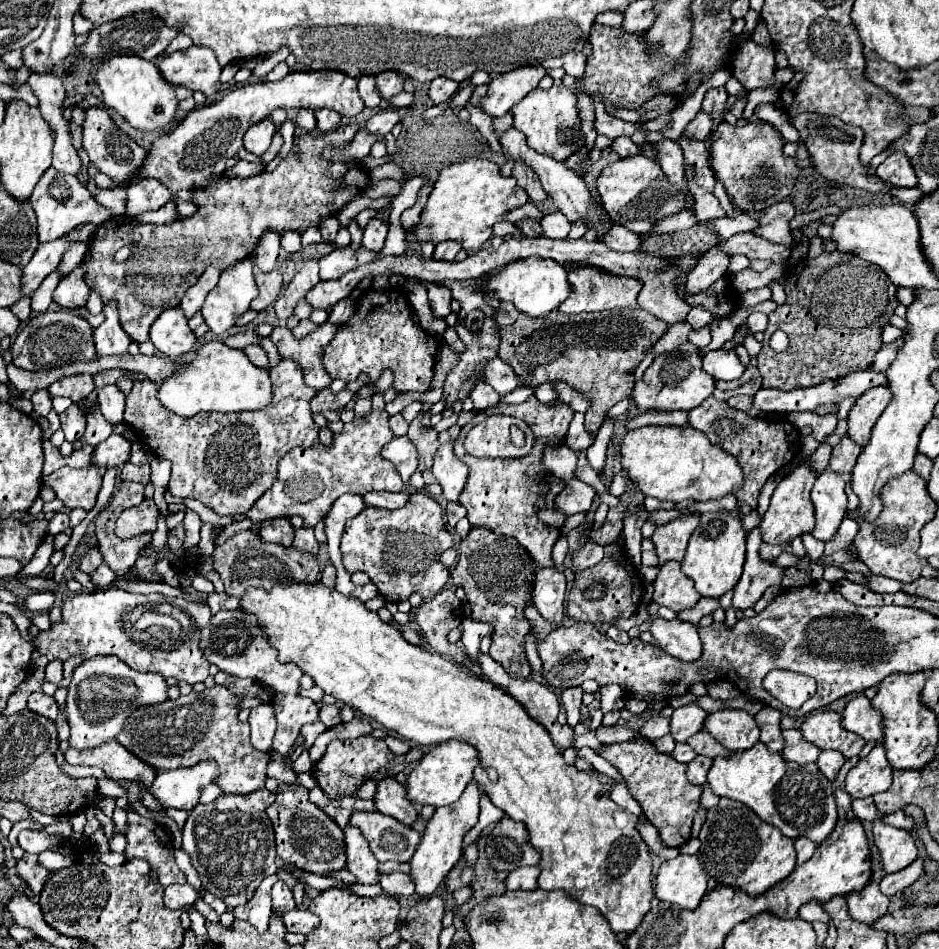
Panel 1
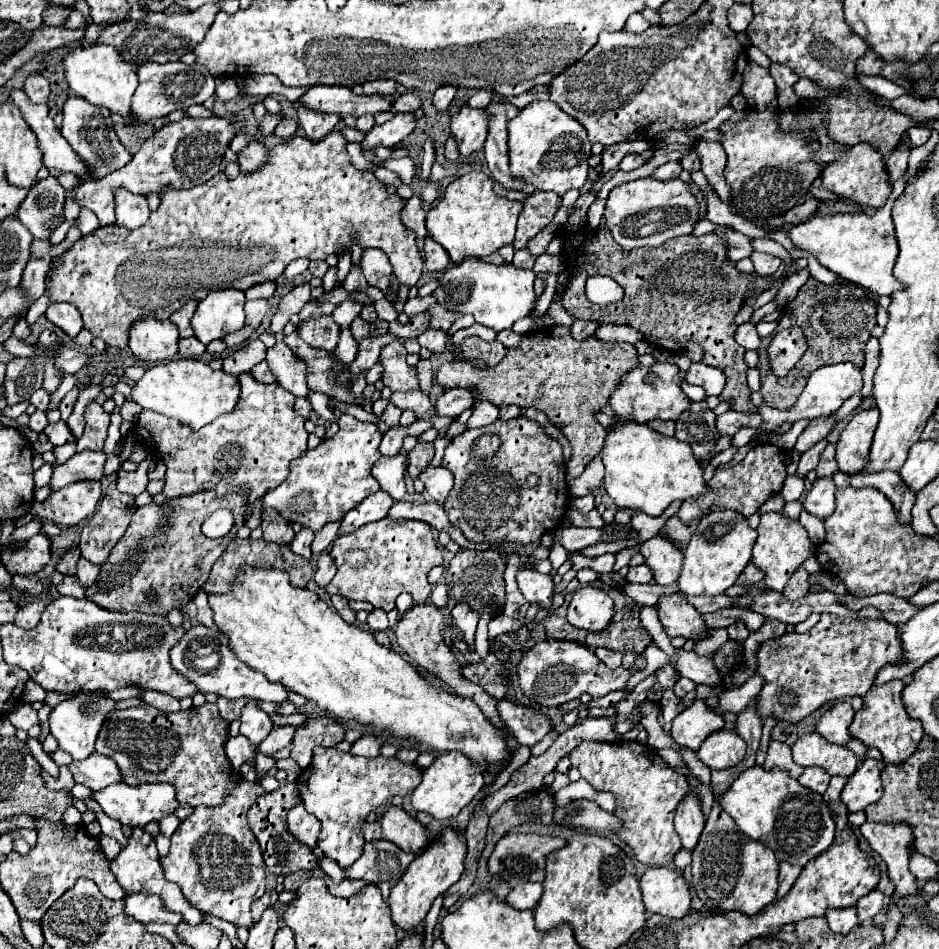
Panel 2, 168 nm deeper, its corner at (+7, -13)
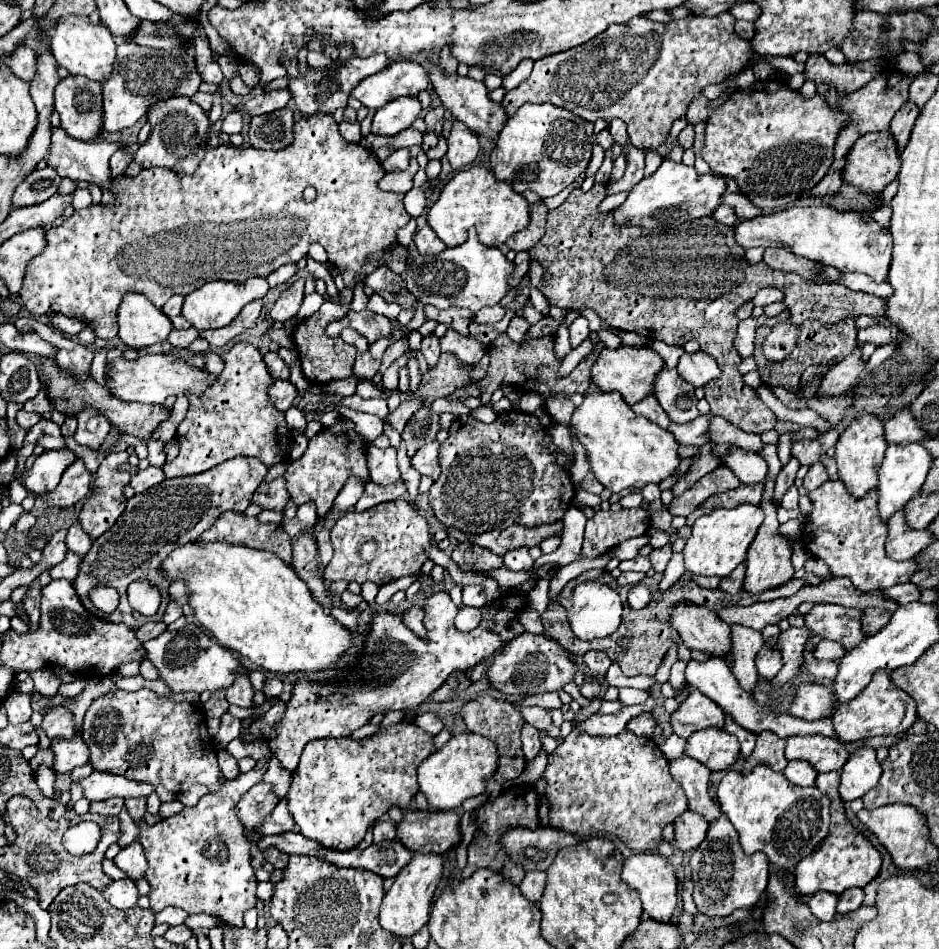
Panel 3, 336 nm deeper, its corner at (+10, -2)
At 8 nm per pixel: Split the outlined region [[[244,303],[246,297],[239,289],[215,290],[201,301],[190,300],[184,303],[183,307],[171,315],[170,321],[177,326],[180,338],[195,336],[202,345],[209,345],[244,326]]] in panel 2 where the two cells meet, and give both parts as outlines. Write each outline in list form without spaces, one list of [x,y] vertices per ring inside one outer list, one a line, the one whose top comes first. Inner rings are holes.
[[[222,289],[209,293],[198,301],[191,318],[194,336],[202,345],[224,339],[225,335],[244,326],[246,297],[239,289]]]
[[[190,300],[184,303],[183,307],[171,315],[170,321],[177,326],[180,338],[194,336],[194,329],[191,325],[191,318],[197,309],[198,301]]]

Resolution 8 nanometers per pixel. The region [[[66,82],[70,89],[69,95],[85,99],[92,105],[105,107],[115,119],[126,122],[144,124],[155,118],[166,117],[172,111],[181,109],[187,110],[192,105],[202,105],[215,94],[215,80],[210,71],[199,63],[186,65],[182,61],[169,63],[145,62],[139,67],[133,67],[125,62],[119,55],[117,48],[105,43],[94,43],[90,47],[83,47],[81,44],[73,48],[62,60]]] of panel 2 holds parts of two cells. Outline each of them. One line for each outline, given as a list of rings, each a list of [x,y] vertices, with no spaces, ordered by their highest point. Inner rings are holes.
[[[94,43],[90,47],[81,44],[73,48],[62,60],[69,95],[85,99],[92,105],[105,107],[115,119],[135,123],[131,101],[138,86],[137,70],[119,55],[117,48],[105,43]]]
[[[182,61],[169,63],[145,62],[136,67],[138,86],[131,101],[136,124],[151,122],[155,118],[166,117],[172,111],[187,110],[192,105],[202,105],[215,94],[215,80],[210,71],[199,63],[186,65]]]

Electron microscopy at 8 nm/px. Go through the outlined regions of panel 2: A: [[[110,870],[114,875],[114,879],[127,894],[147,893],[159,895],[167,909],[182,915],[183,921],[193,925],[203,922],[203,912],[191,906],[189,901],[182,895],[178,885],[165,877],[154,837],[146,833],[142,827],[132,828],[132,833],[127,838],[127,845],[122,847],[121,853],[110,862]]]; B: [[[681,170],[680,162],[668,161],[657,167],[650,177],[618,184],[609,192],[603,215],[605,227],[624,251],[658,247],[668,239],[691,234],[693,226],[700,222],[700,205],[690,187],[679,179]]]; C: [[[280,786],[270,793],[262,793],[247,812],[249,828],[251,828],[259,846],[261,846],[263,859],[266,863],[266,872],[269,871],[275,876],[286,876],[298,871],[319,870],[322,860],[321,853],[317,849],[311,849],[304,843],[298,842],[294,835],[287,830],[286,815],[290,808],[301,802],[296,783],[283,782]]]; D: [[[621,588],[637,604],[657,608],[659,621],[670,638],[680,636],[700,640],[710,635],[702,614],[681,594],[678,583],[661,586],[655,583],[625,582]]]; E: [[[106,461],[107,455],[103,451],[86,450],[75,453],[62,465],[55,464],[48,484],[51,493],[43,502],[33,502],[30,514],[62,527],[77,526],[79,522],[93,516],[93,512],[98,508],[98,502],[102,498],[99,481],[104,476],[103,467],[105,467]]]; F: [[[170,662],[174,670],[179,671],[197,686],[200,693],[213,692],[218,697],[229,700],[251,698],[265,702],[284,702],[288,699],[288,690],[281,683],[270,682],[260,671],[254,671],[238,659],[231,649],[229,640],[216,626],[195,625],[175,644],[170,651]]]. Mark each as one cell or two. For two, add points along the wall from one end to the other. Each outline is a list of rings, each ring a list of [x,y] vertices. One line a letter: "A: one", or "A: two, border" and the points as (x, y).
A: one
B: two, border (650, 177), (663, 181), (678, 178)
C: one
D: two, border (680, 593), (664, 594), (654, 606)
E: two, border (98, 481), (91, 479), (77, 480), (63, 487), (51, 490)
F: one

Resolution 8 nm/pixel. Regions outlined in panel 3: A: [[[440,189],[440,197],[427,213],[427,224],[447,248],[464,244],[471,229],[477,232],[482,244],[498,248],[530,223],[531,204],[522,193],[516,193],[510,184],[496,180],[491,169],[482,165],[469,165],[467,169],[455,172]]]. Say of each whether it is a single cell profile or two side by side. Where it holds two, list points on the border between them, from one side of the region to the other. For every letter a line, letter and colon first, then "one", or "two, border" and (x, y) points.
A: one

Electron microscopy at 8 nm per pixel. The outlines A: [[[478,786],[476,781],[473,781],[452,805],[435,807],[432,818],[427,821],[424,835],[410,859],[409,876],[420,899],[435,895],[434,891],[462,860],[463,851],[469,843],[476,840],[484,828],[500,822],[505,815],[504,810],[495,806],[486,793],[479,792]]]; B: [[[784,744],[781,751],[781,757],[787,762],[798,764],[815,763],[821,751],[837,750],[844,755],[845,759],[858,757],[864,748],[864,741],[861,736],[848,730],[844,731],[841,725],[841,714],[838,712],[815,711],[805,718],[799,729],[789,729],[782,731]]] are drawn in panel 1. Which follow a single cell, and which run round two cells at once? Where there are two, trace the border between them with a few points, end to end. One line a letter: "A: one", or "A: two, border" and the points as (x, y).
A: two, border (481, 794), (478, 800), (478, 819), (464, 835), (462, 840), (463, 849)
B: two, border (799, 728), (801, 735), (821, 750)

